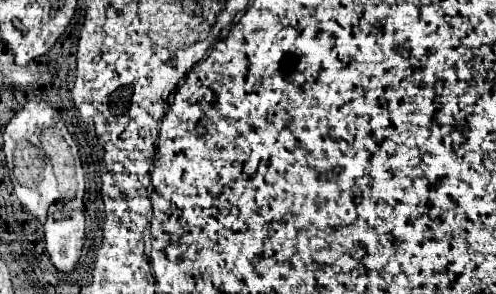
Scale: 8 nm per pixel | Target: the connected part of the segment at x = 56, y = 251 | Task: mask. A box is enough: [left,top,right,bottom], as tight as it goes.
[45,205,85,273]

